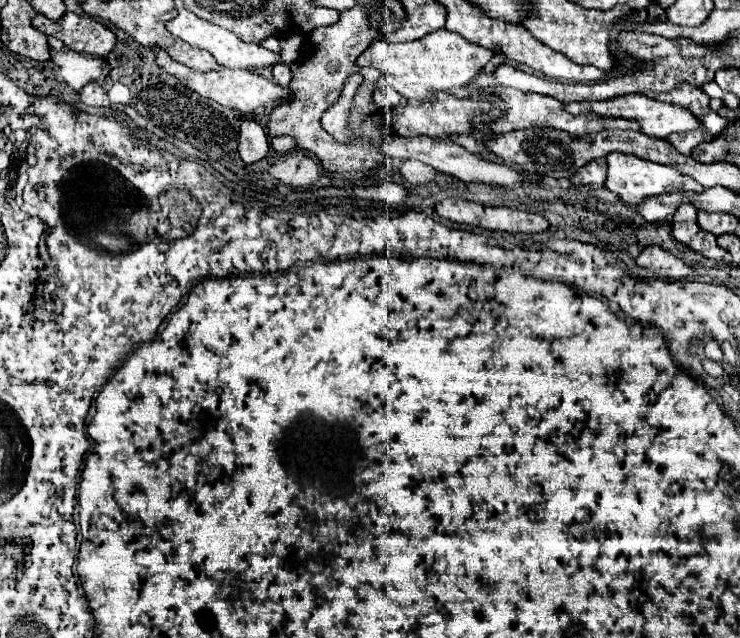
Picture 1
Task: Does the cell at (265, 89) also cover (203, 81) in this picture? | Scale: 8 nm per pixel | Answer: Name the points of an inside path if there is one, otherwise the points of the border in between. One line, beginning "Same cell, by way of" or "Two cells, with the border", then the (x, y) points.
Same cell, by way of (235, 88)

